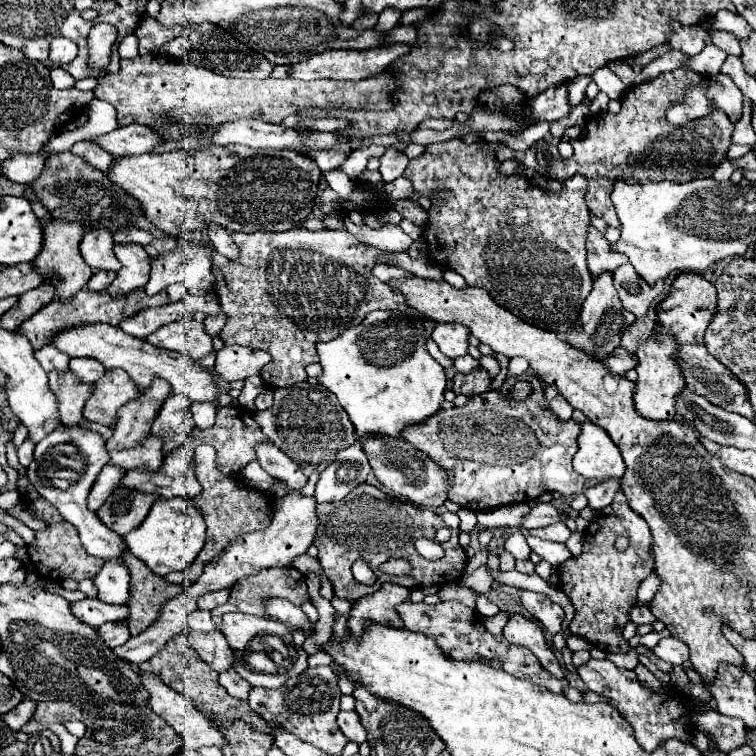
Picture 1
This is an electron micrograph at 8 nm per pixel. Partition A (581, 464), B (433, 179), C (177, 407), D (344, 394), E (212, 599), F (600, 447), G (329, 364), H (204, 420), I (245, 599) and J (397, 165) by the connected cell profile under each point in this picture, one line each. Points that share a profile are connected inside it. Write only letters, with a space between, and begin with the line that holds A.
A F
B
C
D G
E
H
I
J

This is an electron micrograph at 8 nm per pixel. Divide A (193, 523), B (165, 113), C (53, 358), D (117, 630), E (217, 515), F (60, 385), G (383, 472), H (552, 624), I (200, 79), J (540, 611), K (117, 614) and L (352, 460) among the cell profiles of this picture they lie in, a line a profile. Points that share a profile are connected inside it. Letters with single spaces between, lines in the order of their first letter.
A
B I
C
D
E
F
G
H J
K
L

